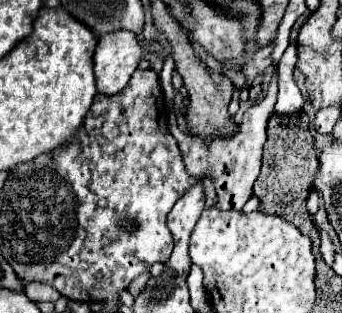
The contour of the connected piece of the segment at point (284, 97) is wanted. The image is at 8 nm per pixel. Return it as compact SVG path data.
M288 45L286 53L280 59L278 65L278 101L276 101L276 113L278 115L288 115L294 111L300 111L304 105L304 99L294 83L294 67L296 67L296 45Z

